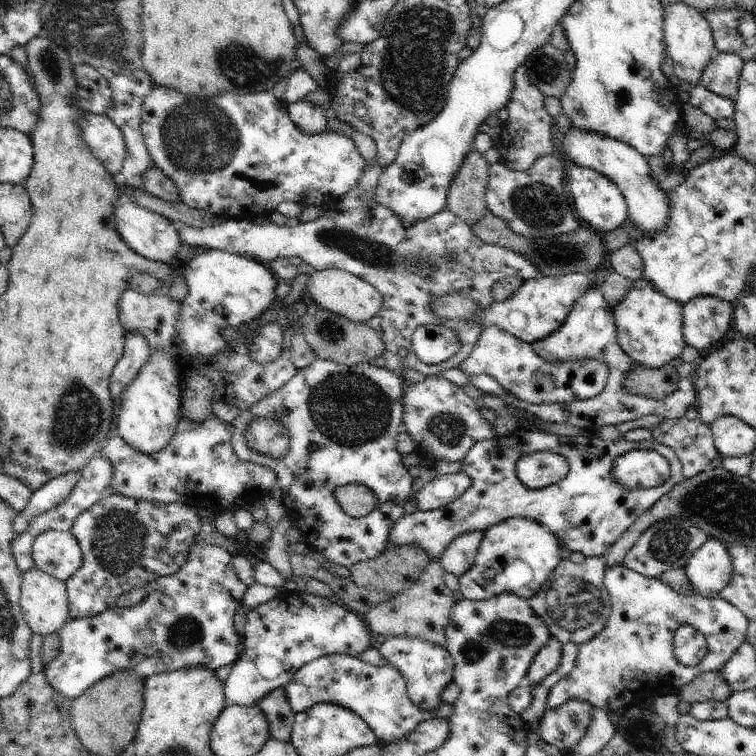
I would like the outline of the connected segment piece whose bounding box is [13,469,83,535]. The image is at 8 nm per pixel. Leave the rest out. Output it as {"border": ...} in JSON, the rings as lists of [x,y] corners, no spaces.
{"border":[[[78,469],[49,480],[33,492],[27,507],[14,519],[14,532],[19,535],[28,530],[29,522],[51,508],[62,504],[79,483],[83,471]]]}

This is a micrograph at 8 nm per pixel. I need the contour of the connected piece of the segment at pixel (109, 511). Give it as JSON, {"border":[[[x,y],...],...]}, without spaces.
{"border":[[[105,494],[81,512],[71,531],[83,554],[82,566],[65,582],[69,620],[92,617],[116,606],[124,592],[144,588],[157,578],[174,574],[188,558],[195,536],[203,528],[196,508]]]}

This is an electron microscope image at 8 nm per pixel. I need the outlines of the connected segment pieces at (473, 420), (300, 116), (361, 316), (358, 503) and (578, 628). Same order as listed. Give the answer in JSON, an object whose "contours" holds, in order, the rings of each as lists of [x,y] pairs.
{"contours":[[[[429,375],[422,382],[412,384],[405,391],[403,401],[402,422],[410,438],[417,444],[414,451],[420,458],[421,466],[435,470],[439,462],[463,461],[478,441],[496,435],[493,423],[482,418],[473,398],[467,396],[461,386],[442,375]]],[[[305,99],[290,104],[287,111],[292,122],[300,127],[302,134],[312,136],[326,130],[329,121],[325,118],[326,110],[312,105]]],[[[344,269],[314,271],[305,292],[309,300],[355,323],[367,323],[380,312],[383,303],[383,296],[374,285]]],[[[350,483],[336,488],[334,496],[340,508],[352,518],[365,517],[372,512],[378,511],[378,499],[367,486]]],[[[606,554],[586,557],[582,564],[569,558],[561,559],[550,578],[529,599],[534,612],[548,625],[552,637],[562,644],[574,642],[580,646],[600,634],[611,613],[611,600],[604,584],[607,570]]]]}

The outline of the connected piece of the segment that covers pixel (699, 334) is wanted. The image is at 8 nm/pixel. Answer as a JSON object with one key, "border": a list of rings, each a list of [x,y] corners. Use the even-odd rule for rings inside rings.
{"border":[[[711,296],[691,298],[683,307],[682,332],[688,346],[707,353],[731,335],[734,303]]]}

